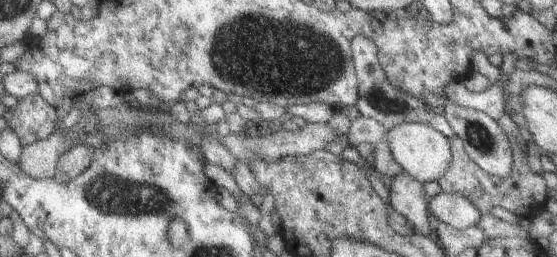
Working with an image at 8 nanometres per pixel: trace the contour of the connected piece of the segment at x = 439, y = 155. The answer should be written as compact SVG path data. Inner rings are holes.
M402 123L387 131L387 137L384 138L391 150L395 162L401 169L419 180L421 183L439 181L439 178L447 172L451 165L451 144L449 139L437 130L421 123Z

